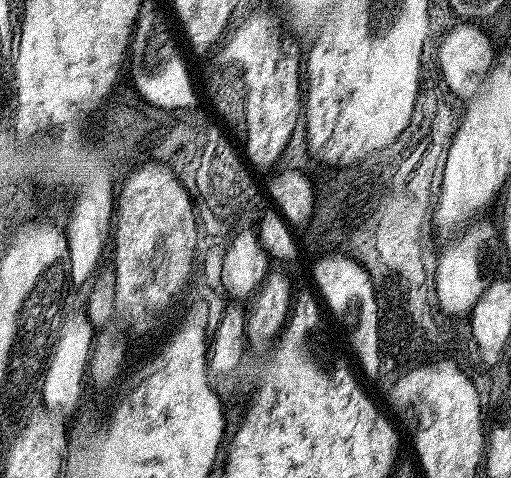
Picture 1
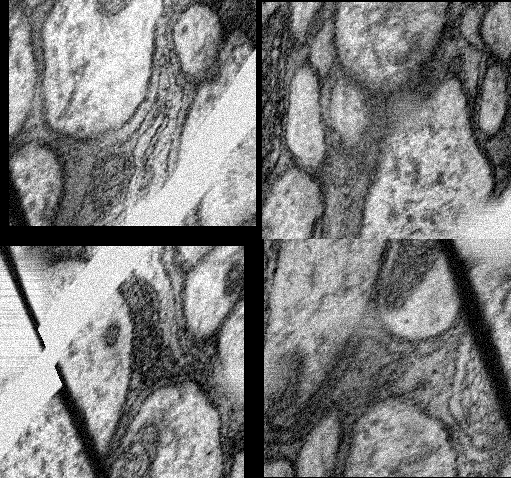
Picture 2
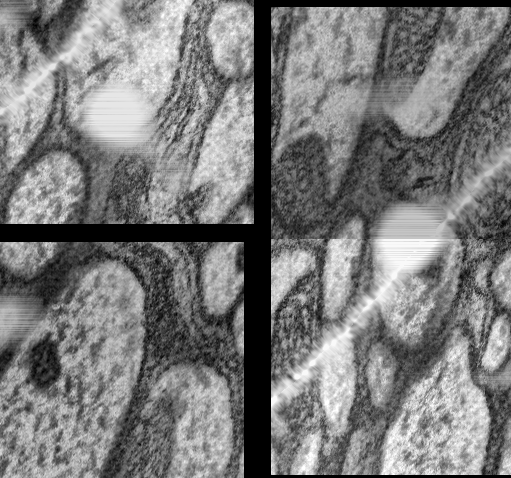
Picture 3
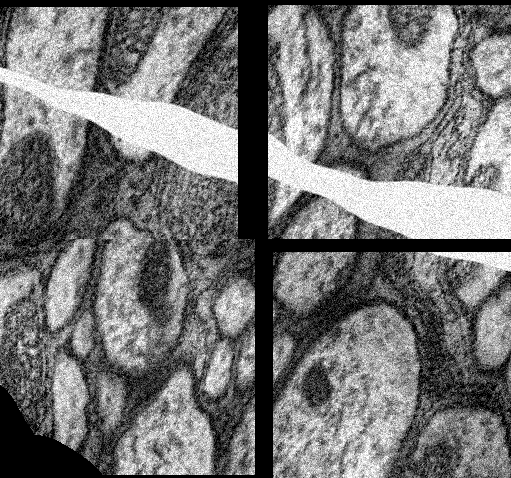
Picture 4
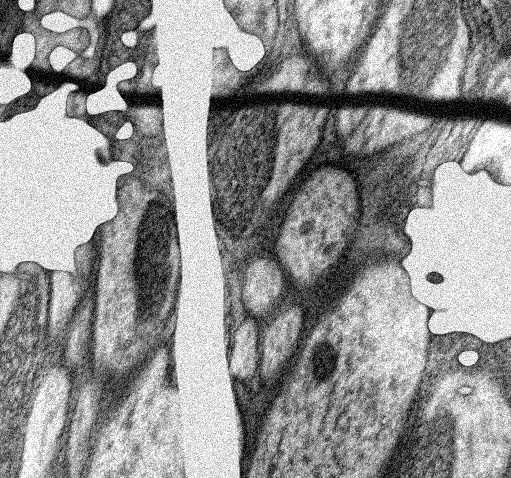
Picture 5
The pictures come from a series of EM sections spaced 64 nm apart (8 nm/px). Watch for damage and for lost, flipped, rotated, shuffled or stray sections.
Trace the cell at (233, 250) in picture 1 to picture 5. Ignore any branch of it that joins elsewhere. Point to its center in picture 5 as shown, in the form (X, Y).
(265, 286)

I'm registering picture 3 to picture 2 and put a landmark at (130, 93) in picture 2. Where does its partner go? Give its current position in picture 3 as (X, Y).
(154, 88)

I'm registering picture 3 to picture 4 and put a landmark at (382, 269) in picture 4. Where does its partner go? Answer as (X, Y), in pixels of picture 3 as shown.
(117, 211)

